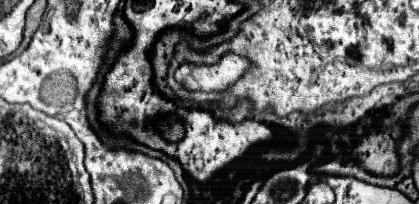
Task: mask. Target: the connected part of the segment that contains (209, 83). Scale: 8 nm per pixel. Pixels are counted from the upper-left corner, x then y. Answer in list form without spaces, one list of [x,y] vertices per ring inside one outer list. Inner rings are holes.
[[[227,54],[219,60],[219,64],[213,66],[193,66],[193,64],[183,64],[177,72],[175,78],[177,82],[185,84],[189,90],[205,90],[205,92],[221,92],[227,86],[231,86],[243,72],[249,68],[249,60]],[[191,68],[191,74],[189,74]],[[191,76],[191,78],[185,78]]]

